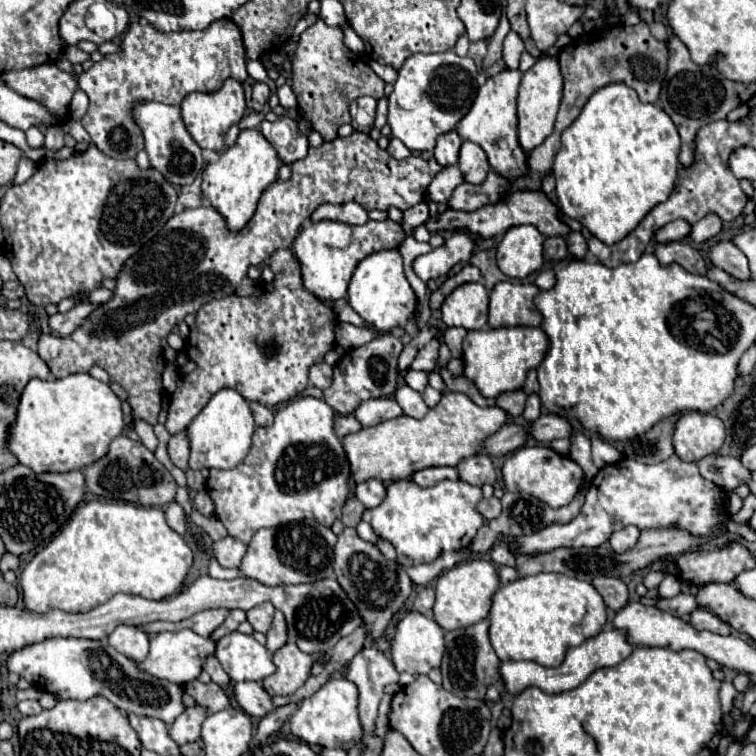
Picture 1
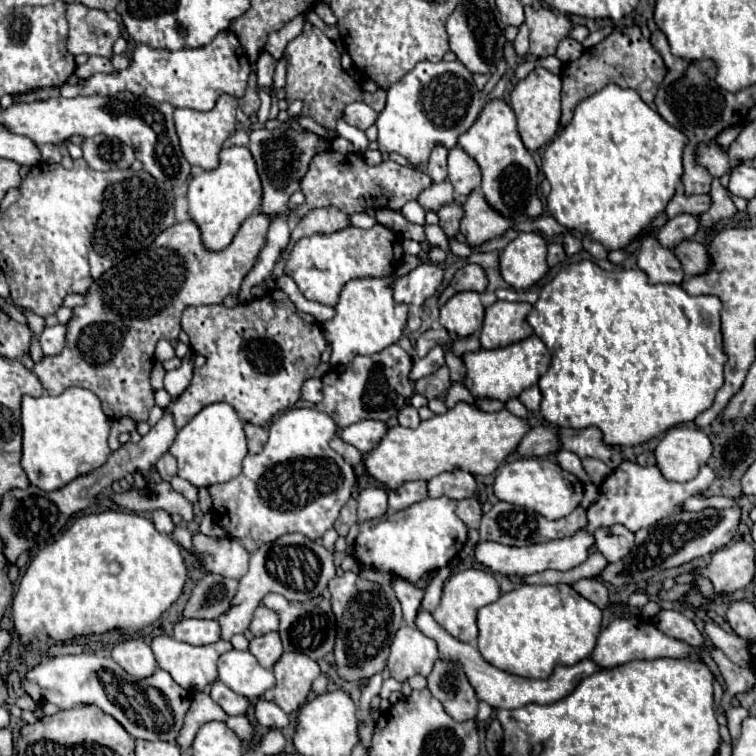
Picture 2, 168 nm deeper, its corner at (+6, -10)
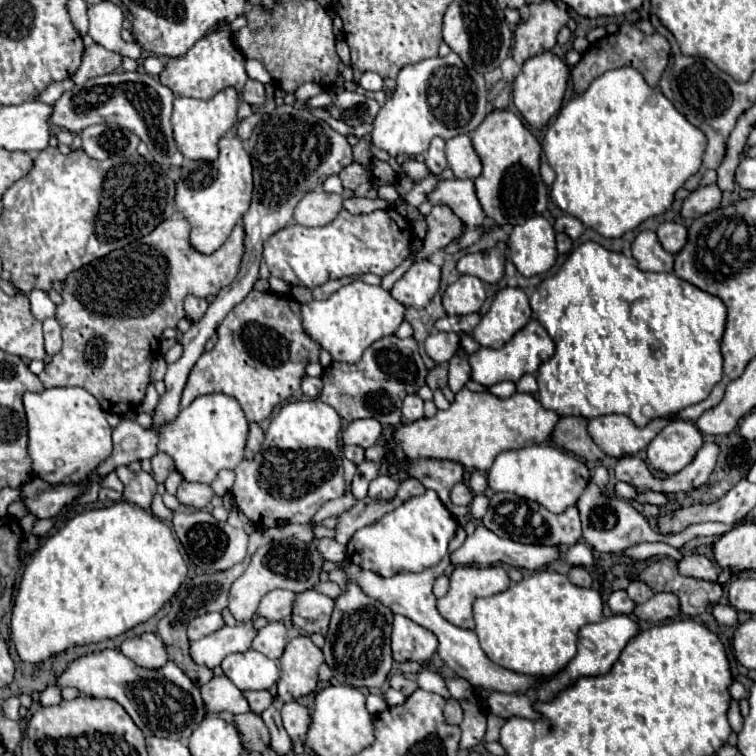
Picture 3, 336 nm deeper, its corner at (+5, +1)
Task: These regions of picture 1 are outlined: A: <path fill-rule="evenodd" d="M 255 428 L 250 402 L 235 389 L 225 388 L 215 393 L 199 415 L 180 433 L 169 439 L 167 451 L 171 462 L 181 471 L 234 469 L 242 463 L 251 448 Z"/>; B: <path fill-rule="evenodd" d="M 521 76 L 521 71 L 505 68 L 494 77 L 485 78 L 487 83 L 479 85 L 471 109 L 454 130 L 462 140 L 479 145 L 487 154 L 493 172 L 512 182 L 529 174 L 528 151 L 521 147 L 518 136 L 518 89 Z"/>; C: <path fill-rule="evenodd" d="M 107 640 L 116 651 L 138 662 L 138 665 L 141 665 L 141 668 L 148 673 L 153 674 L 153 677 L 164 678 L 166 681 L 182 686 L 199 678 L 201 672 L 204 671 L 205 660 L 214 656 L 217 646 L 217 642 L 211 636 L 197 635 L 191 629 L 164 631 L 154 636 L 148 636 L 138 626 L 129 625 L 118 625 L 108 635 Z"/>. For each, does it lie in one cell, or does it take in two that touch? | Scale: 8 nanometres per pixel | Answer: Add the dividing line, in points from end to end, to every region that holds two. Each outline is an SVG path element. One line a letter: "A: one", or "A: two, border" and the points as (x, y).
A: two, border (185, 430), (185, 436), (189, 444), (188, 467)
B: one
C: two, border (150, 636), (148, 652), (144, 659), (138, 662)

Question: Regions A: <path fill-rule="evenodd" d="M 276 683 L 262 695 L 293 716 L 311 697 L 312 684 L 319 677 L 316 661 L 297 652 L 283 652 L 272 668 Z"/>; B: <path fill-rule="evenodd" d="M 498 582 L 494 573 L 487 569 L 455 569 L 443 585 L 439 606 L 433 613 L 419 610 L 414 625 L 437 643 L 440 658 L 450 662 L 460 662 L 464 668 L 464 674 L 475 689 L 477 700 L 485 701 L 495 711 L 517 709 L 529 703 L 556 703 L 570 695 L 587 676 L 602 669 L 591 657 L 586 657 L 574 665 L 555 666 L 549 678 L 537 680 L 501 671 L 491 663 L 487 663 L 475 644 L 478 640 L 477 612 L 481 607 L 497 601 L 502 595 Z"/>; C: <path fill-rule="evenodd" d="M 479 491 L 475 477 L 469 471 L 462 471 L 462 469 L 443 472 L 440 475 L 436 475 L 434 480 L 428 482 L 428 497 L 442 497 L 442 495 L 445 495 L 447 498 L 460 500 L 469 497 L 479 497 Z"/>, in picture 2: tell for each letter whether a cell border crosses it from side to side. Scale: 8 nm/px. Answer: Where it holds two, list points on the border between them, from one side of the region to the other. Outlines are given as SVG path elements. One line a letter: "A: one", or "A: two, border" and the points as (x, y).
A: one
B: two, border (431, 613), (431, 616), (450, 634), (461, 641), (474, 643)
C: one

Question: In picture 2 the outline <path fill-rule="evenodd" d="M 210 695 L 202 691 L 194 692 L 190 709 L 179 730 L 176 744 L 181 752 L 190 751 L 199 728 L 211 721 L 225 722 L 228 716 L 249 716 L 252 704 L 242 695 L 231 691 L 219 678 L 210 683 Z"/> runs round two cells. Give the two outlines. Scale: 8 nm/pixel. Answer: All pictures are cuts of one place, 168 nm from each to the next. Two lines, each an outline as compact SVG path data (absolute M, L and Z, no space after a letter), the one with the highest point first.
M219 678L210 683L210 697L218 703L228 716L249 716L252 704L242 695L231 691Z
M202 691L194 692L190 709L183 720L182 730L179 730L178 738L176 738L176 744L180 747L181 752L190 751L195 736L204 723L225 722L227 717L227 713L211 699L209 694Z

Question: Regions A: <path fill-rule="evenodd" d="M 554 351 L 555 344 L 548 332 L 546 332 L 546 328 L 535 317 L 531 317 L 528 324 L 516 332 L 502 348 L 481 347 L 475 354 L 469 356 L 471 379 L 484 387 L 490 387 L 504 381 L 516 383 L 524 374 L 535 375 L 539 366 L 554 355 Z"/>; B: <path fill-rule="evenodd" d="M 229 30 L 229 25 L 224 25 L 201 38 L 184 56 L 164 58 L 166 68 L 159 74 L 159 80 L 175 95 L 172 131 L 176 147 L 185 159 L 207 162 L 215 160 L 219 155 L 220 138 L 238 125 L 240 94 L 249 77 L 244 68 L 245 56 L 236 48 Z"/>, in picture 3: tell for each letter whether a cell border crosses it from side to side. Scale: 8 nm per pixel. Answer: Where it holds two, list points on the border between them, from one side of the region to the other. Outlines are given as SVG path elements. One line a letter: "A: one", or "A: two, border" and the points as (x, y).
A: one
B: two, border (240, 93), (235, 88), (228, 86), (217, 91), (207, 99), (188, 96), (175, 97)

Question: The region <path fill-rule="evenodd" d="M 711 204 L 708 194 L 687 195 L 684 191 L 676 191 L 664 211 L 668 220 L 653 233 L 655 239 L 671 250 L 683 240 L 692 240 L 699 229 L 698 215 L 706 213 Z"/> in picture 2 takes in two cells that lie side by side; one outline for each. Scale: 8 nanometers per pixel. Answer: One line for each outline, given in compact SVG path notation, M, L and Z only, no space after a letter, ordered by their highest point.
M676 191L666 205L664 215L668 219L676 215L688 214L698 217L711 207L712 199L708 194L687 195L684 191Z
M681 214L668 219L657 232L655 239L667 249L673 250L683 240L692 240L699 229L698 217L694 215Z

